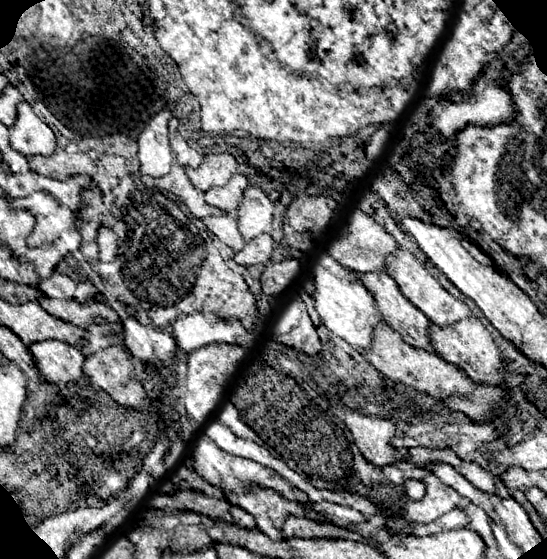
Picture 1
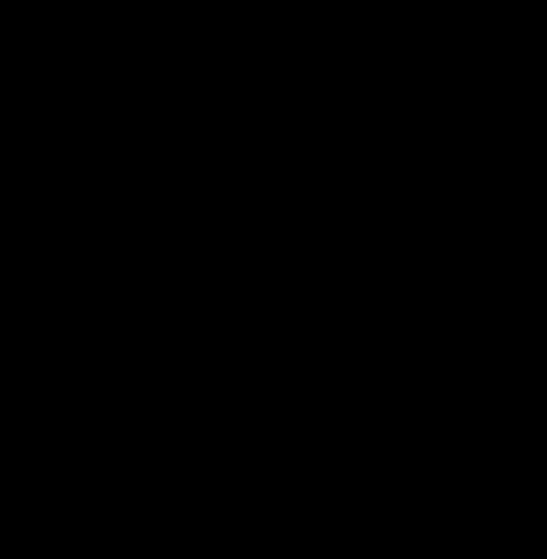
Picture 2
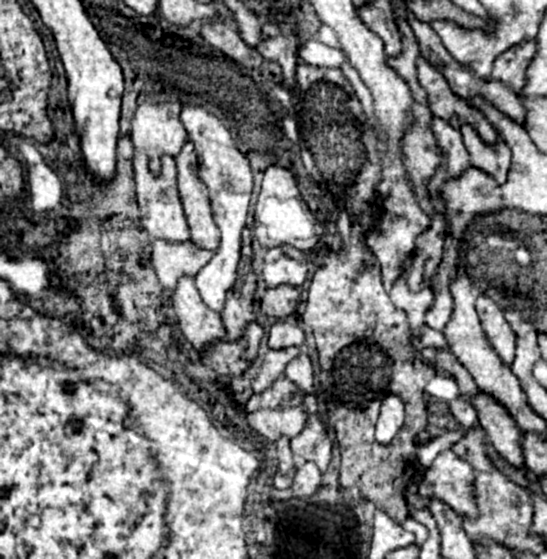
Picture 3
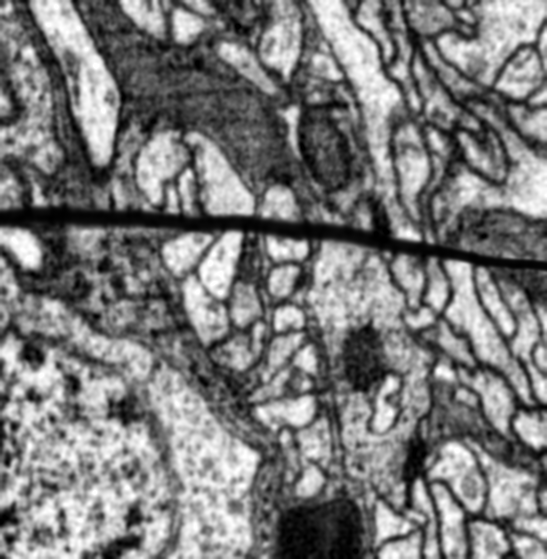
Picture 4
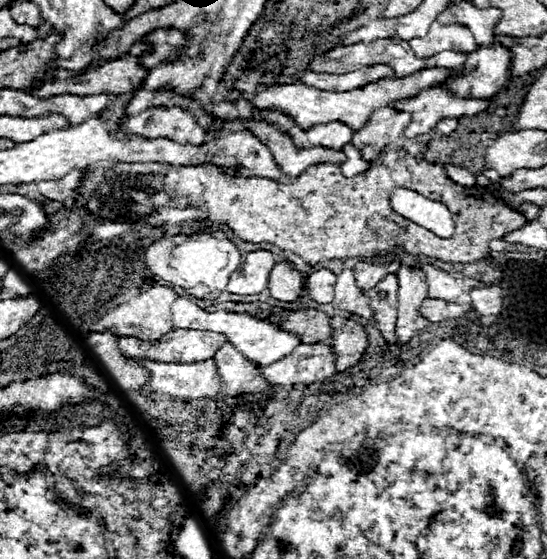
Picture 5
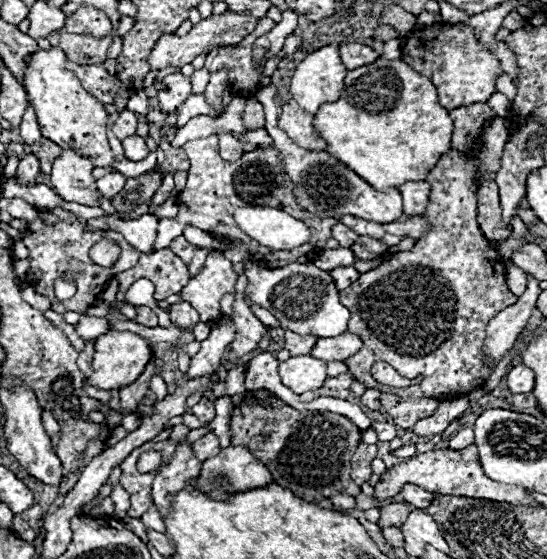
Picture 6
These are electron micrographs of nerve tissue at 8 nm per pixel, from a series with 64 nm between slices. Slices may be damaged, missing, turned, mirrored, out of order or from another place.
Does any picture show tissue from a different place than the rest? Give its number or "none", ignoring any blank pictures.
6

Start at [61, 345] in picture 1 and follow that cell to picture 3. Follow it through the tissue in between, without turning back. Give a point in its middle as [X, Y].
[493, 319]

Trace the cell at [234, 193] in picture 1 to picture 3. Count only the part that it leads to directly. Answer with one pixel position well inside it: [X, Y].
[285, 394]

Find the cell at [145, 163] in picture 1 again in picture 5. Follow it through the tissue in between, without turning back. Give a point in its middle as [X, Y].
[487, 301]

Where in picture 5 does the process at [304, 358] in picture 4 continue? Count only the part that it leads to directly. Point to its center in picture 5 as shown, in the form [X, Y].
[370, 272]

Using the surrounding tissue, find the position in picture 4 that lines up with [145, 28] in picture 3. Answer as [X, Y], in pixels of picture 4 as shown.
[144, 39]

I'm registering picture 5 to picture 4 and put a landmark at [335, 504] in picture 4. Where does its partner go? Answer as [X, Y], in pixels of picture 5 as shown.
[506, 281]

